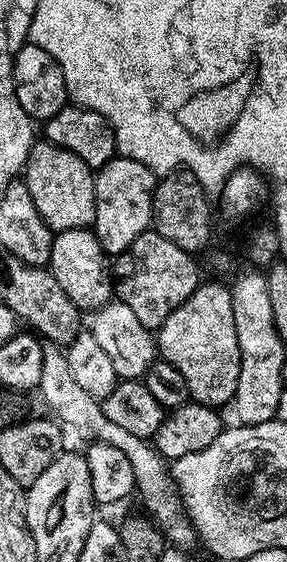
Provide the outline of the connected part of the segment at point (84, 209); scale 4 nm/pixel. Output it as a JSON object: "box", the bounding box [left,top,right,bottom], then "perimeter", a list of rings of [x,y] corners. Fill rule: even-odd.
{"box":[23,138,97,233],"perimeter":[[[44,138],[38,139],[30,148],[27,154],[27,160],[23,169],[23,182],[27,186],[27,190],[33,188],[31,198],[37,196],[35,202],[35,210],[41,215],[46,222],[46,226],[51,228],[54,233],[63,230],[75,230],[73,224],[78,228],[89,228],[96,225],[97,222],[97,180],[89,184],[89,177],[94,175],[94,169],[87,166],[87,162],[83,162],[83,158],[79,158],[79,154],[71,154],[71,150],[67,150],[63,146],[55,146],[51,141]]]}

